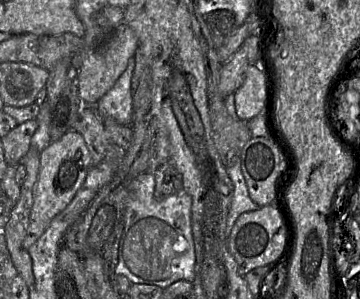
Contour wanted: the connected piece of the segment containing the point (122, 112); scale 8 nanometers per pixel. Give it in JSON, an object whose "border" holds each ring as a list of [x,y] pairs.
{"border":[[[131,57],[127,68],[114,86],[94,106],[101,118],[111,118],[124,126],[133,122],[133,105],[131,94],[131,78],[135,68],[135,59]]]}

